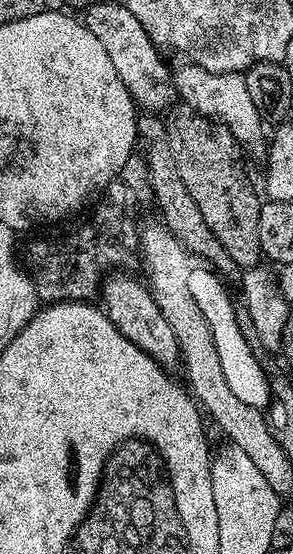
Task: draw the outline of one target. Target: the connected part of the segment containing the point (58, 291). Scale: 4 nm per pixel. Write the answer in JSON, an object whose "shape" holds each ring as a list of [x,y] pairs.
{"shape":[[[131,158],[105,189],[100,197],[101,205],[82,228],[66,236],[31,241],[29,249],[26,252],[24,249],[23,256],[27,261],[27,271],[37,287],[38,301],[51,304],[59,304],[63,300],[92,301],[98,295],[102,280],[110,272],[125,266],[132,256],[134,259],[134,249],[132,252],[129,248],[121,248],[121,236],[132,230],[141,203],[148,201],[150,196],[149,166],[144,159]]]}

